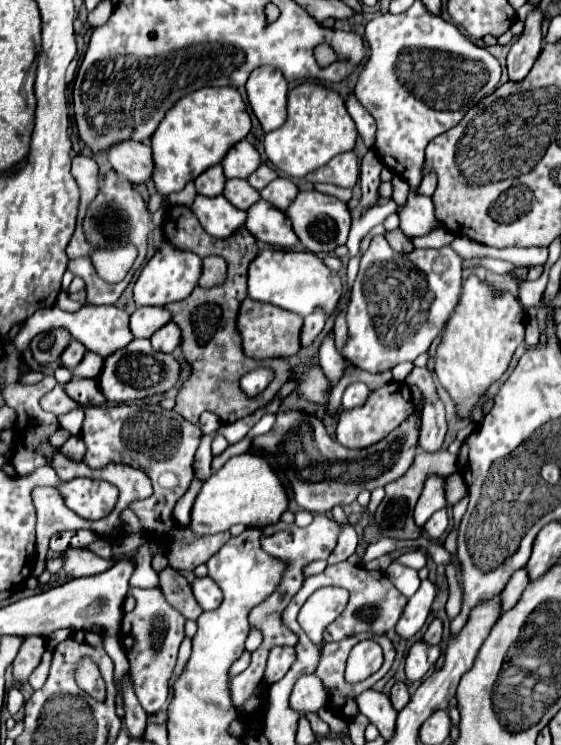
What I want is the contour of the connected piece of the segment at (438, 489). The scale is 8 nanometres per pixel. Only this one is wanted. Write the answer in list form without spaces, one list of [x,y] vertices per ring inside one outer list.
[[[445,478],[427,480],[423,494],[419,496],[417,506],[415,506],[415,524],[417,526],[423,526],[439,508],[445,506],[443,486],[445,486]]]

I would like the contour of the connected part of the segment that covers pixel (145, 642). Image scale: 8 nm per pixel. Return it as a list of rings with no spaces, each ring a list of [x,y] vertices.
[[[131,588],[131,594],[137,600],[137,606],[123,616],[119,636],[127,660],[131,664],[131,682],[135,696],[149,714],[155,714],[167,704],[169,698],[169,690],[171,690],[169,680],[175,668],[179,646],[185,638],[185,618],[165,600],[159,588],[151,588],[151,590]]]

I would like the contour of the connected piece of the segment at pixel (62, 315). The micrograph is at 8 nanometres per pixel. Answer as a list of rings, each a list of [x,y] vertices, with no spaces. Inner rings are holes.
[[[83,304],[77,312],[65,312],[61,310],[59,306],[51,306],[51,308],[43,308],[39,312],[35,312],[31,318],[27,318],[23,322],[23,326],[19,328],[13,344],[19,352],[25,352],[25,348],[29,346],[29,342],[41,334],[41,332],[47,332],[47,330],[53,330],[53,328],[65,328],[67,332],[71,332],[71,338],[75,338],[77,342],[81,342],[89,352],[95,352],[99,354],[101,358],[107,358],[109,354],[113,354],[115,350],[121,350],[125,348],[133,336],[131,336],[131,330],[129,330],[129,314],[123,312],[121,308],[117,306],[93,306],[93,304]]]

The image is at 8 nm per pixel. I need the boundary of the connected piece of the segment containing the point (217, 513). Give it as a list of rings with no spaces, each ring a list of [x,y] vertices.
[[[243,452],[229,458],[223,468],[211,474],[211,478],[201,486],[201,492],[193,504],[191,528],[197,534],[217,534],[229,530],[233,524],[265,528],[277,524],[281,514],[289,508],[289,498],[283,482],[275,474],[273,466],[253,452]]]

